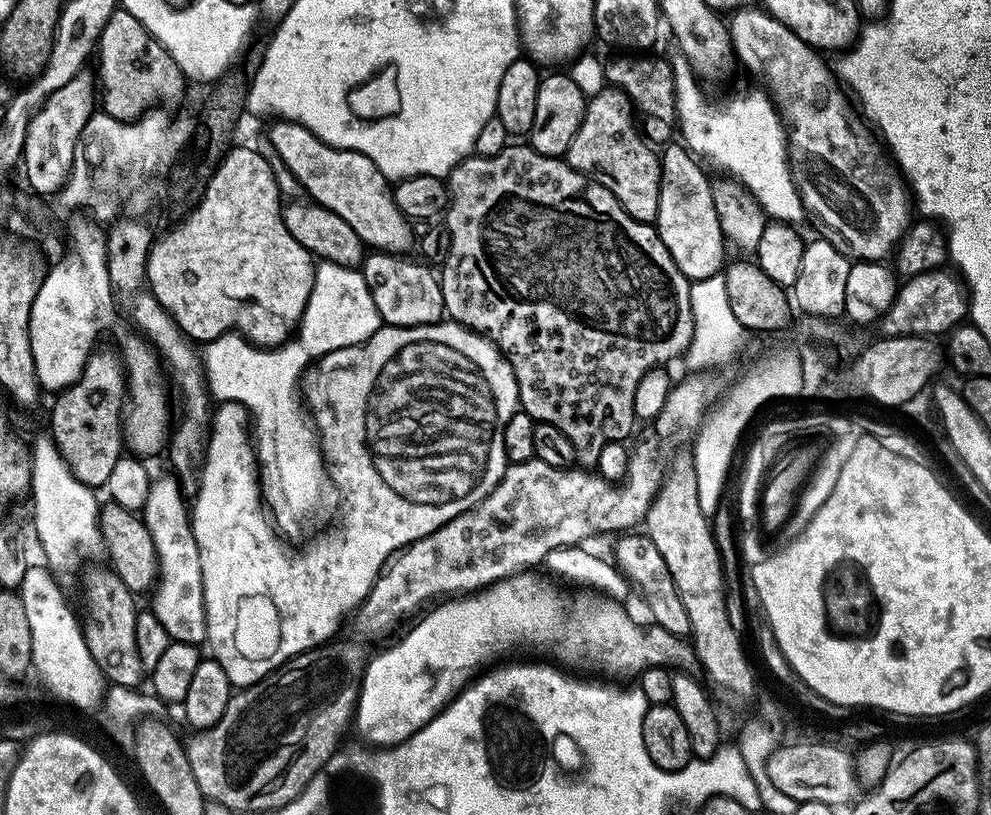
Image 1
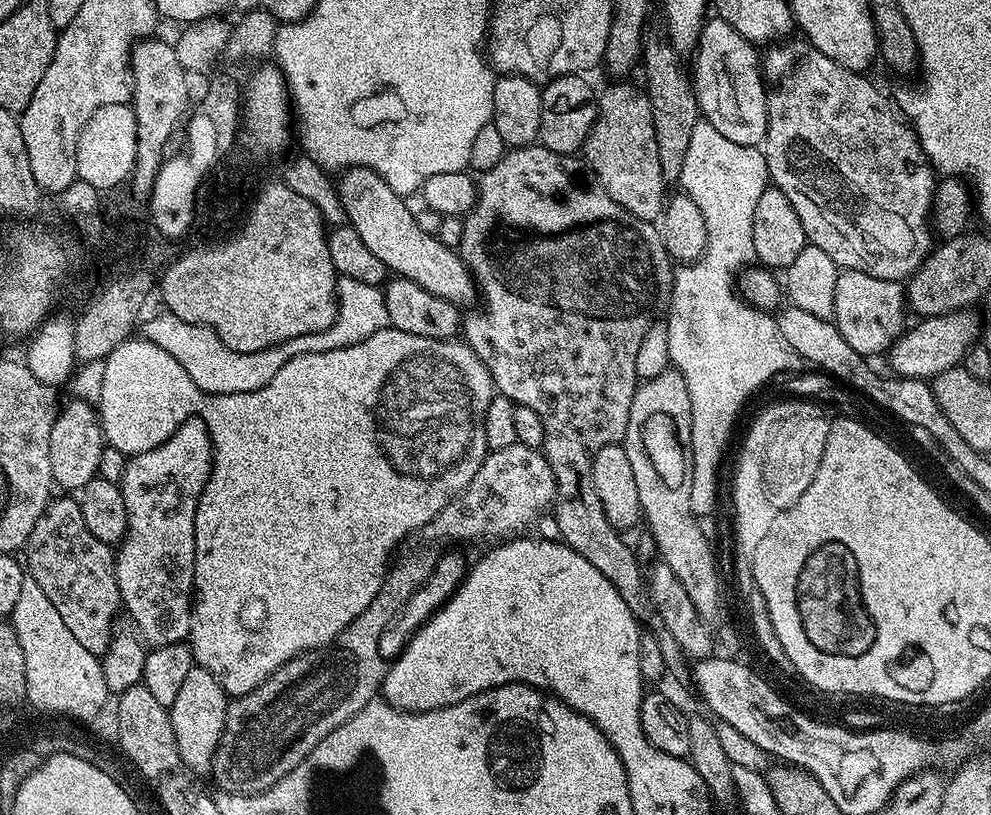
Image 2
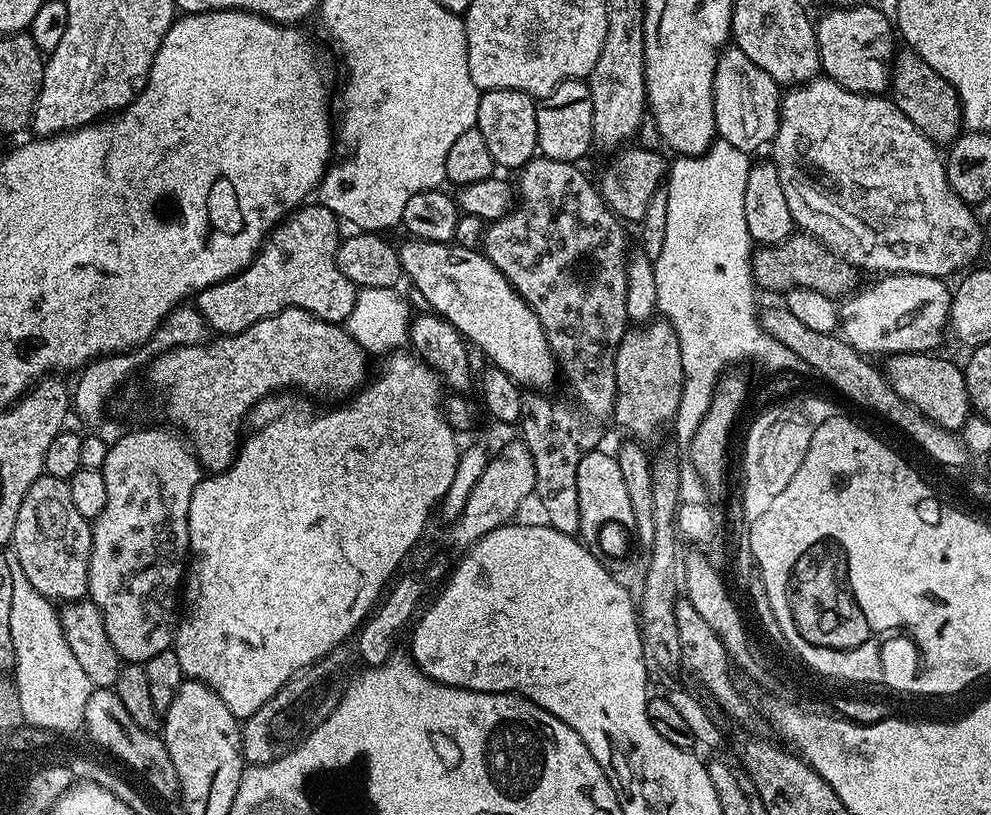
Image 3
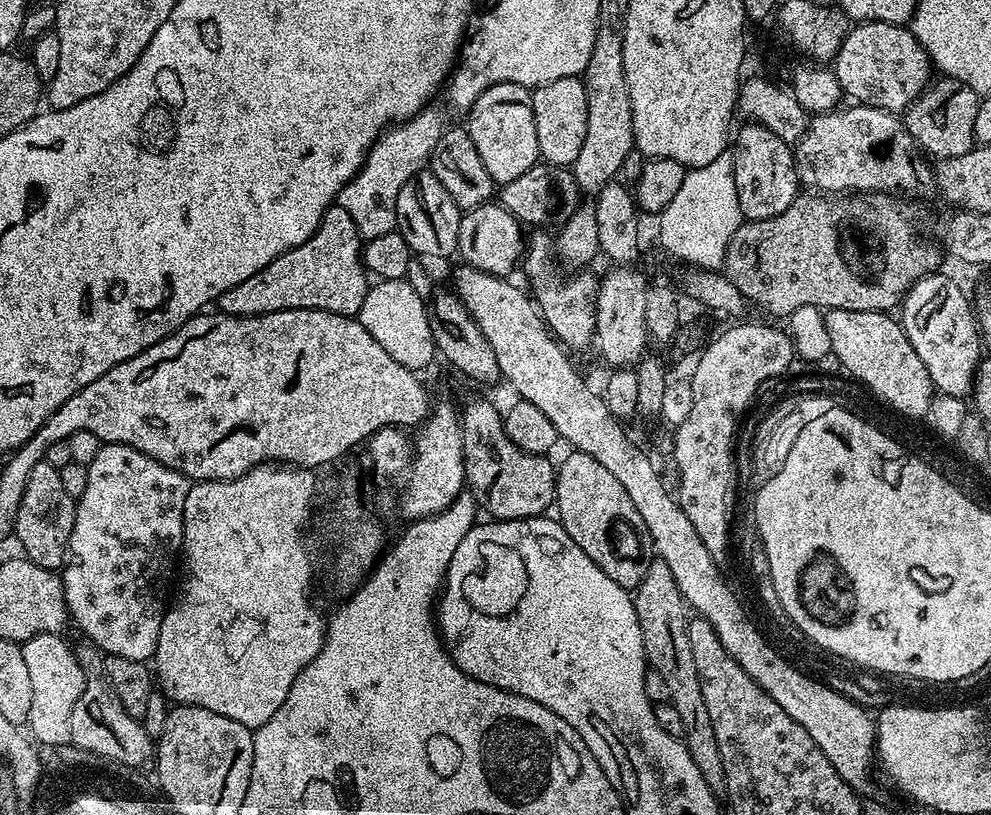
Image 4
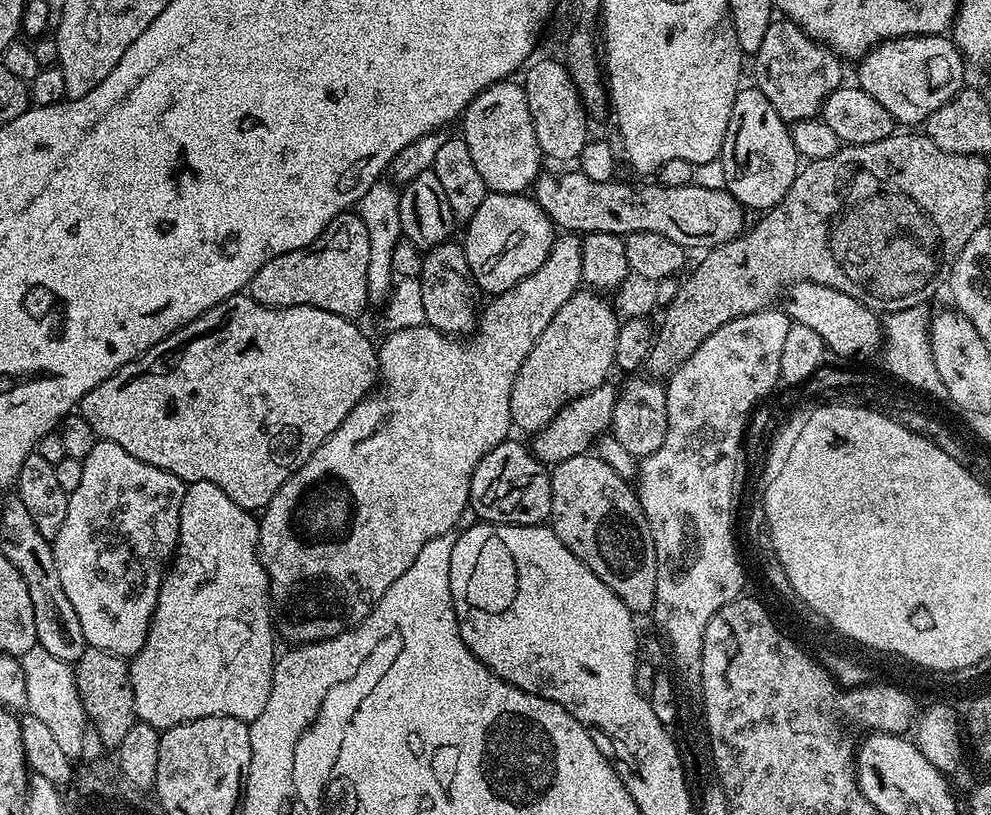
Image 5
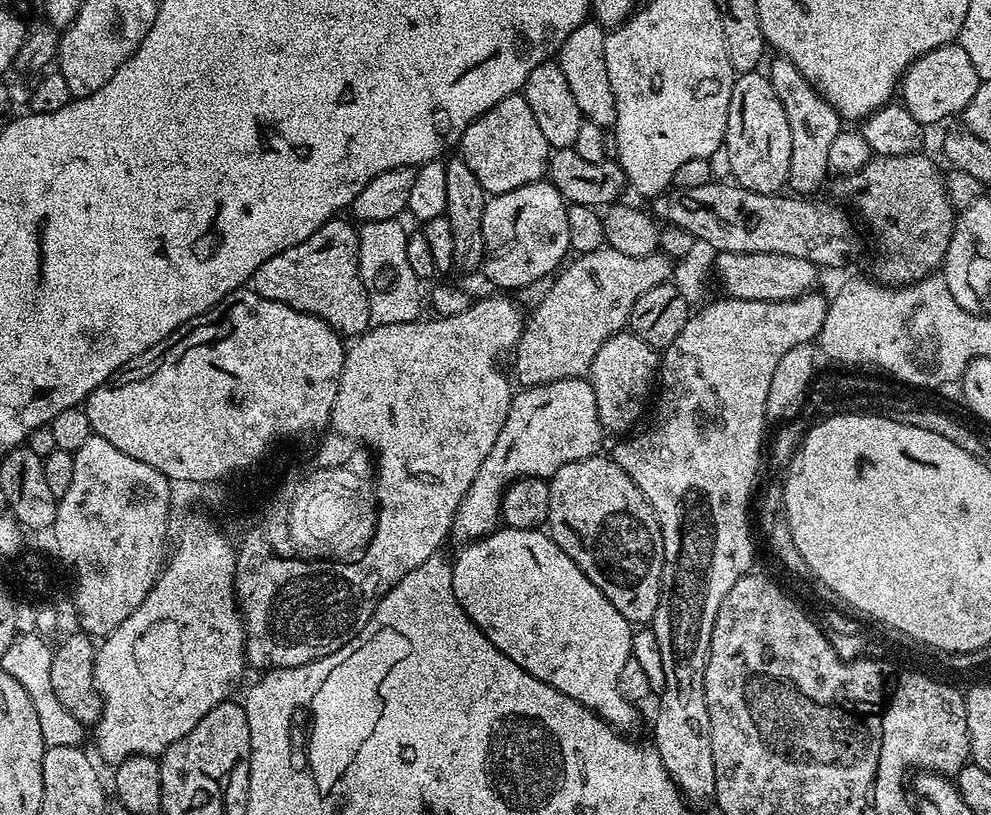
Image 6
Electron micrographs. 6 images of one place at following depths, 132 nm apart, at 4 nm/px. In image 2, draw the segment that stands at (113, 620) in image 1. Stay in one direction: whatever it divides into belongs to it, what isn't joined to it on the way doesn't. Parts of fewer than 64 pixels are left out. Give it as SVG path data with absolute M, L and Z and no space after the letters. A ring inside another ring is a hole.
M60 494L49 500L38 522L34 522L34 530L26 545L26 568L30 578L42 586L70 634L74 634L86 650L102 654L114 635L112 619L122 608L114 552L86 530L79 499L72 497L71 500L68 496L71 495Z

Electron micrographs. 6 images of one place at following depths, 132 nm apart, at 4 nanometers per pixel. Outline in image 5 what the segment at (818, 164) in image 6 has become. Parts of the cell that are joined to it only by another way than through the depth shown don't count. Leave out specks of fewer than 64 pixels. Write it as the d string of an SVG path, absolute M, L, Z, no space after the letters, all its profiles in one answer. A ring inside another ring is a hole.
M773 19L762 38L762 46L754 54L756 80L754 86L770 98L774 110L786 122L814 120L821 115L826 98L845 83L841 57L826 44L811 40L793 20Z

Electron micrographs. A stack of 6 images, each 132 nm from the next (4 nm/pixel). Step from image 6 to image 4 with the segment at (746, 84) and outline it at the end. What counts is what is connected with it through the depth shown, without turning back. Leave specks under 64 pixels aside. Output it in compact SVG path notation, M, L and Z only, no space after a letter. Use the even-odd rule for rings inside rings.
M745 123L740 133L735 133L730 155L734 166L734 186L738 190L738 206L744 220L774 218L790 206L798 195L796 158L793 145L772 134L764 125Z

